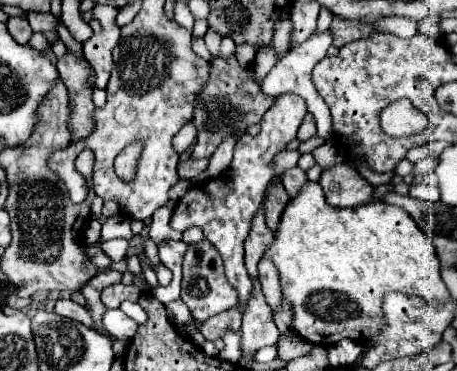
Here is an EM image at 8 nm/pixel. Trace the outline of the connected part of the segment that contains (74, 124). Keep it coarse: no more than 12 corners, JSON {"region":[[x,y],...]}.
{"region":[[66,51],[58,73],[68,89],[72,143],[94,133],[92,65]]}

